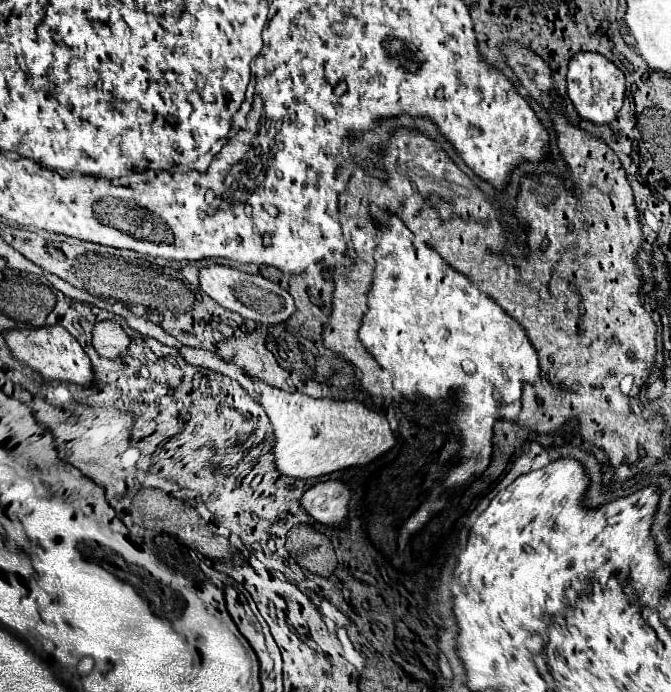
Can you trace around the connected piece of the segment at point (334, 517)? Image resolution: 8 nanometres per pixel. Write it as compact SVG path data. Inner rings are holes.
M325 480L307 488L301 496L301 508L317 522L327 526L343 524L347 518L349 488L341 480Z

